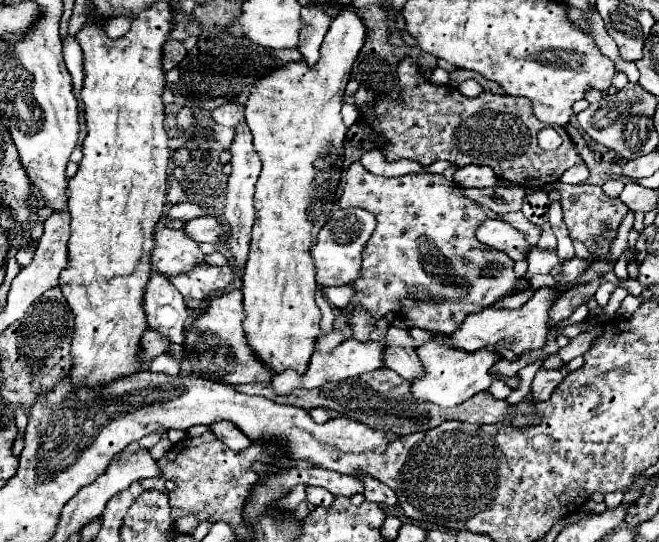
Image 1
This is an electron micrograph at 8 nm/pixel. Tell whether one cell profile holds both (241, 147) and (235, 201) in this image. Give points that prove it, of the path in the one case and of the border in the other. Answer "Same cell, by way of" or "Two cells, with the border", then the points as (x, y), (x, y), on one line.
Same cell, by way of (240, 174)

